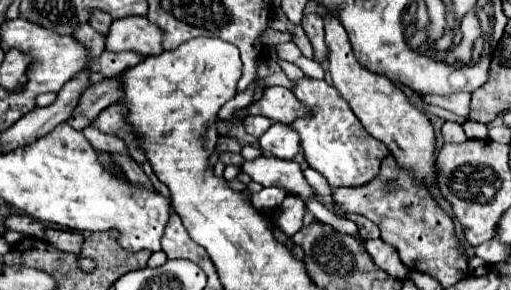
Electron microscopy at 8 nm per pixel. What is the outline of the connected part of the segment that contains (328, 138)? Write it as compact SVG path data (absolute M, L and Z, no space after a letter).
M301 77L295 81L295 87L291 87L291 93L311 111L311 115L289 123L289 127L295 129L301 139L309 167L323 173L333 187L357 187L371 181L379 173L381 161L391 153L387 145L367 135L359 119L351 109L347 109L347 103L335 95L335 89L327 81Z

